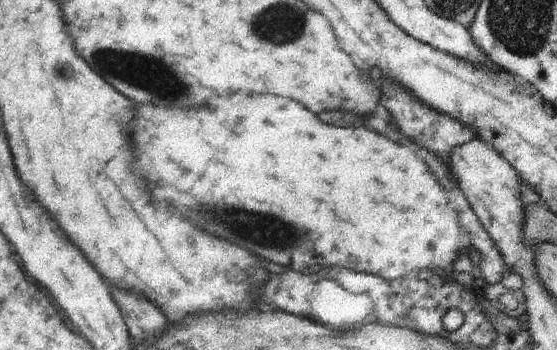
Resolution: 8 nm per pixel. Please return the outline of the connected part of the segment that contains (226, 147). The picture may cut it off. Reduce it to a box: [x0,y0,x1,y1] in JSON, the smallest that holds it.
[137,94,473,280]

